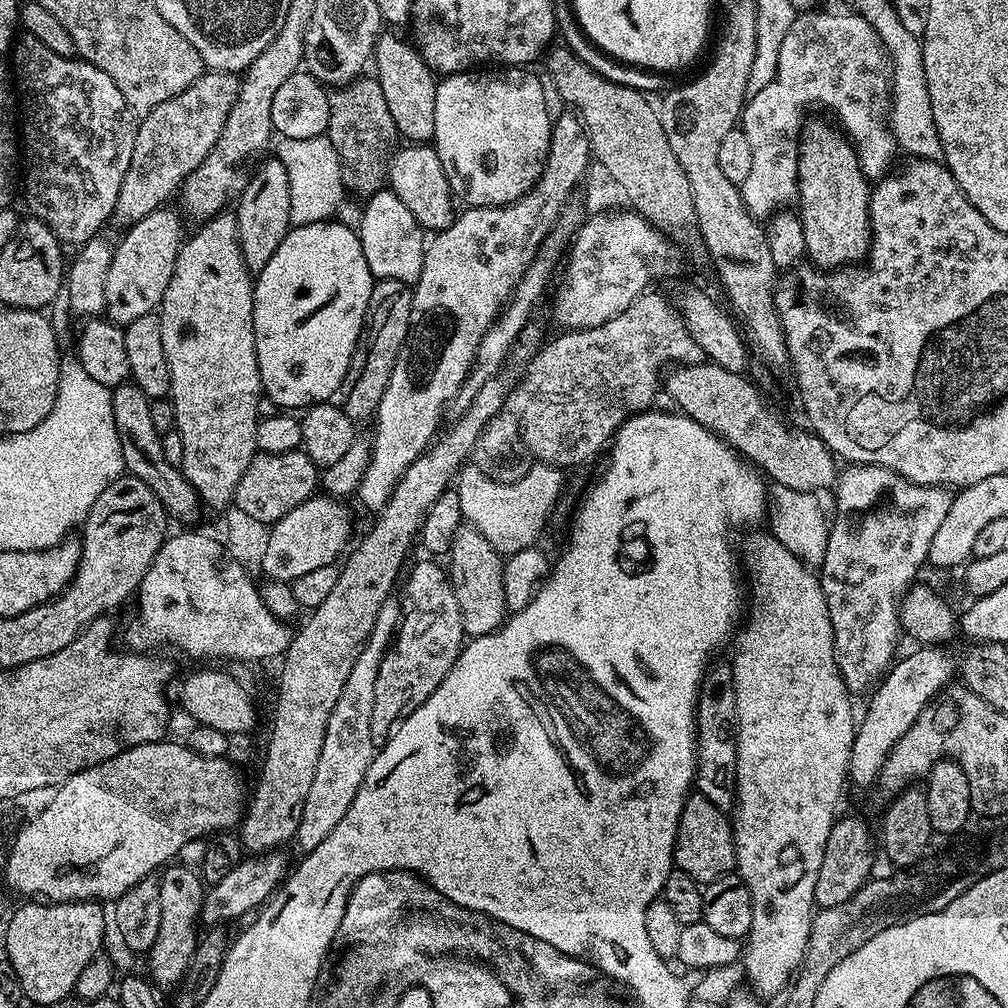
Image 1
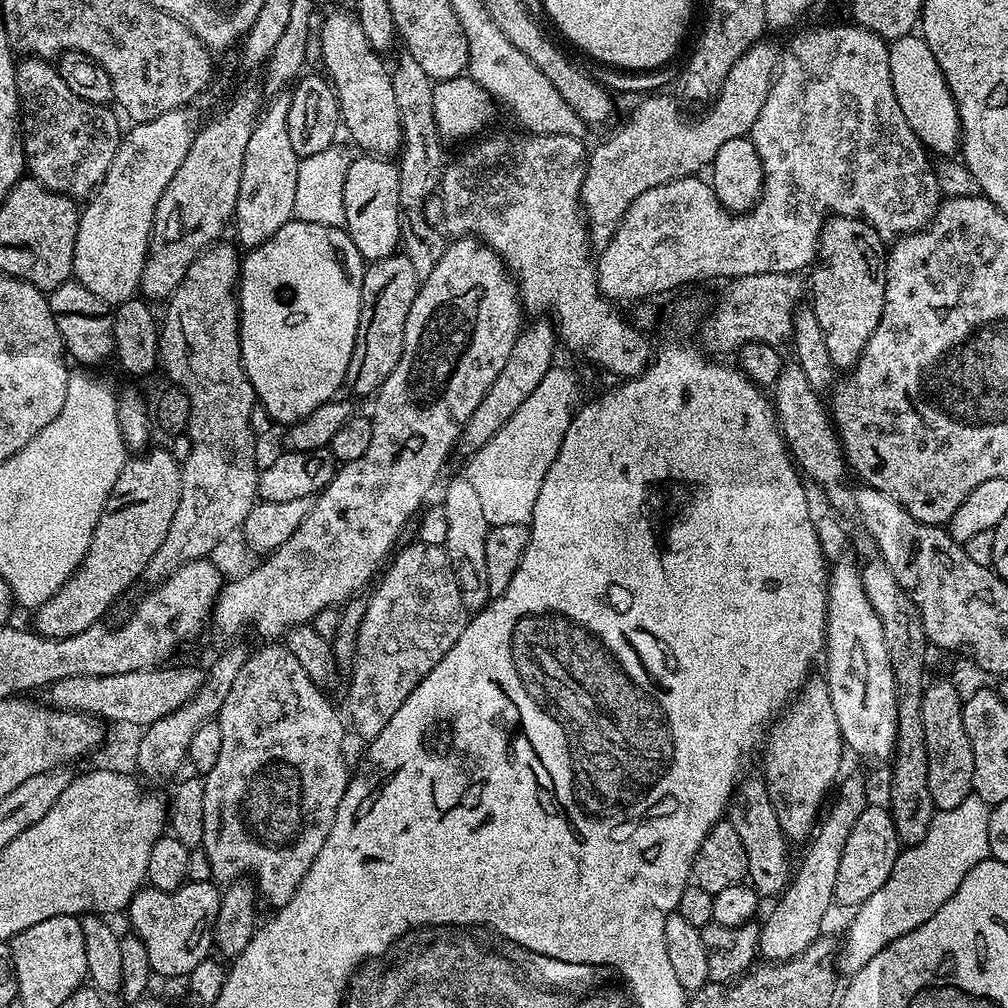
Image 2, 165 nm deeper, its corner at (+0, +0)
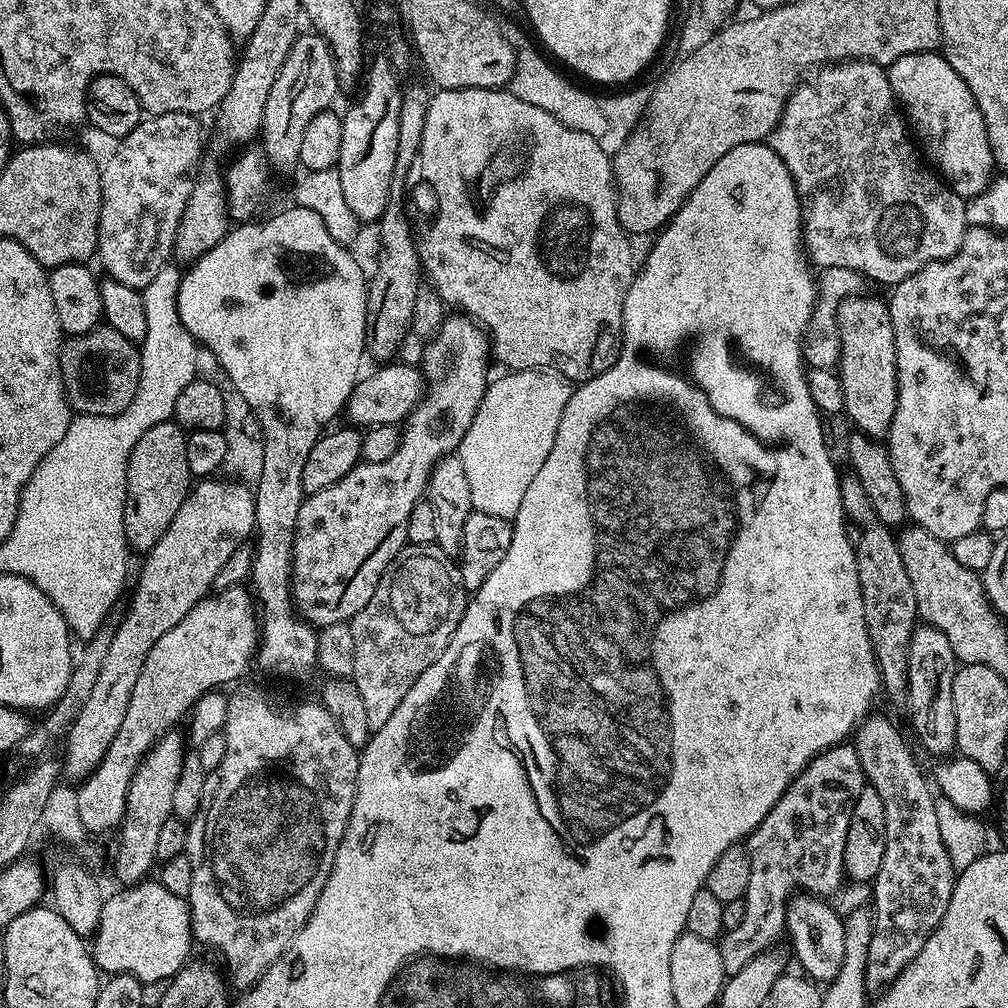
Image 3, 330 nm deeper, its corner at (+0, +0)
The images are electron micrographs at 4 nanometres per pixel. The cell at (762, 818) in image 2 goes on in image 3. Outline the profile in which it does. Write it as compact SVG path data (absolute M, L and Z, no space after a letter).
M797 894L788 901L786 912L786 936L792 939L791 955L795 963L796 960L800 963L799 971L815 982L833 980L838 970L842 970L842 958L846 958L845 917L839 916L828 903L819 896Z

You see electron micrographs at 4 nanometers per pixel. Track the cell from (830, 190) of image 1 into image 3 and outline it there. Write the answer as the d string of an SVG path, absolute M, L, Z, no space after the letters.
M864 295L848 296L842 306L838 306L838 375L842 382L843 415L852 419L852 428L857 433L884 438L892 425L897 398L894 326L887 303Z

